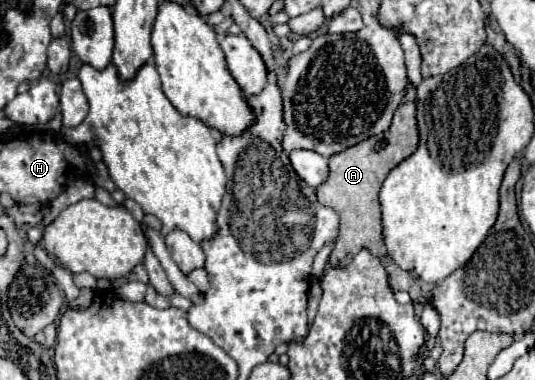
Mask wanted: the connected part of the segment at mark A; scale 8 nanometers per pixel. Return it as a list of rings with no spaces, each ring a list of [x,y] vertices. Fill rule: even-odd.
[[[401,102],[399,108],[395,110],[393,122],[389,126],[387,132],[383,132],[381,136],[371,136],[339,154],[333,154],[329,158],[329,178],[319,184],[317,190],[317,200],[323,206],[333,208],[339,218],[341,218],[341,232],[339,238],[333,246],[333,252],[329,254],[329,264],[331,266],[345,266],[347,262],[351,262],[351,258],[361,250],[367,248],[371,250],[371,254],[379,256],[379,260],[383,262],[387,274],[389,274],[389,286],[393,288],[393,292],[397,290],[407,290],[413,298],[413,302],[423,302],[425,296],[421,294],[419,286],[415,286],[415,280],[411,278],[409,272],[401,270],[399,266],[395,266],[395,262],[391,260],[391,256],[385,250],[383,244],[383,228],[381,228],[381,208],[379,208],[379,188],[385,180],[385,176],[407,156],[413,154],[413,150],[417,148],[417,120],[415,120],[415,102]]]

